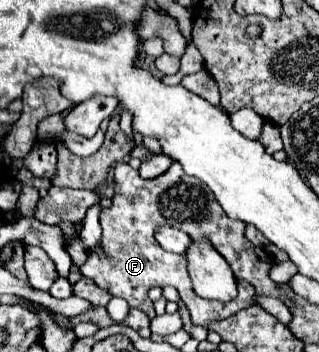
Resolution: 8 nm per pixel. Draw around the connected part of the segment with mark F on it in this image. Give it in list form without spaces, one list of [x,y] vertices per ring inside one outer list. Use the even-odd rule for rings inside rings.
[[[175,161],[163,175],[155,179],[143,179],[135,169],[127,163],[117,163],[115,169],[115,193],[113,193],[113,207],[101,211],[101,227],[103,235],[95,249],[89,253],[89,259],[81,265],[81,275],[91,277],[99,287],[109,289],[115,297],[125,299],[131,307],[143,309],[145,313],[153,315],[153,301],[149,301],[151,287],[171,285],[179,291],[183,303],[189,309],[189,315],[195,325],[209,327],[211,323],[223,321],[237,313],[239,309],[251,307],[257,295],[275,297],[279,291],[279,283],[273,283],[269,277],[271,259],[261,253],[245,237],[245,223],[233,221],[225,215],[225,211],[215,203],[215,195],[207,191],[207,185],[201,179],[189,177],[181,165]],[[159,227],[175,227],[185,231],[191,239],[209,241],[229,263],[239,281],[239,295],[231,303],[219,301],[205,301],[193,290],[191,279],[187,272],[187,259],[182,255],[167,252],[157,243],[155,231]]]

